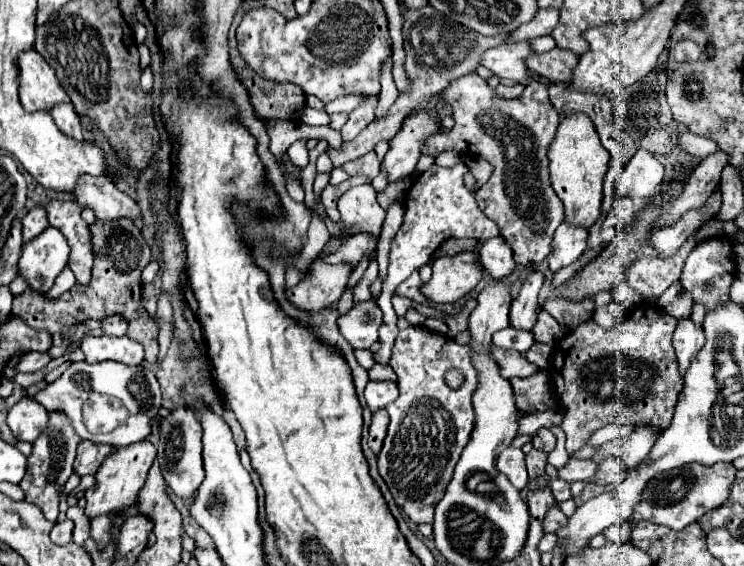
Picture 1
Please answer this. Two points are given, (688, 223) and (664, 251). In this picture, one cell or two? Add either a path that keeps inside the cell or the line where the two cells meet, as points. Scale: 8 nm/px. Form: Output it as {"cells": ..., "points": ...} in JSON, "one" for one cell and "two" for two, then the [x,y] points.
{"cells":"one","points":[[669,239]]}

